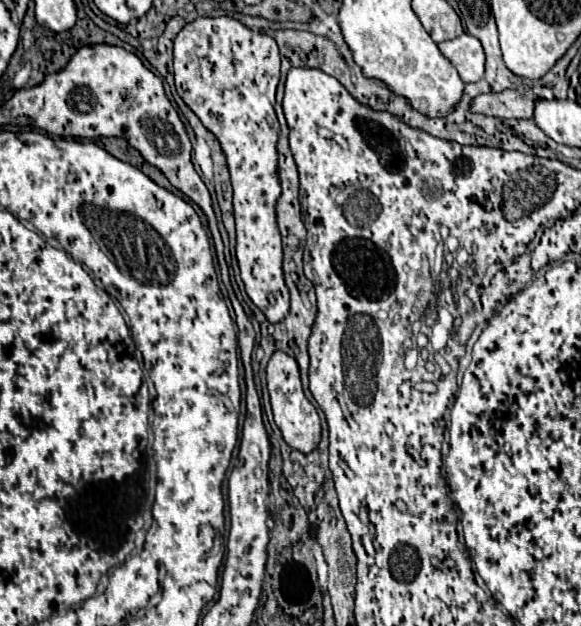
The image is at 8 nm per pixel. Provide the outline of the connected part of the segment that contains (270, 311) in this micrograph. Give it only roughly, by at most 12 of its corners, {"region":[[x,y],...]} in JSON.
{"region":[[239,20],[175,38],[175,88],[231,174],[247,296],[290,310],[279,48]]}

